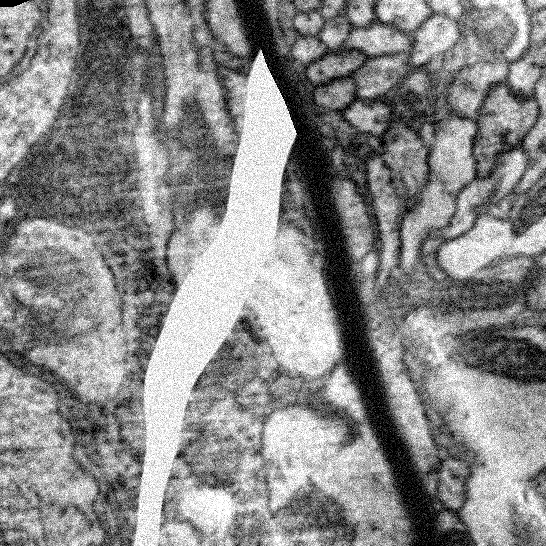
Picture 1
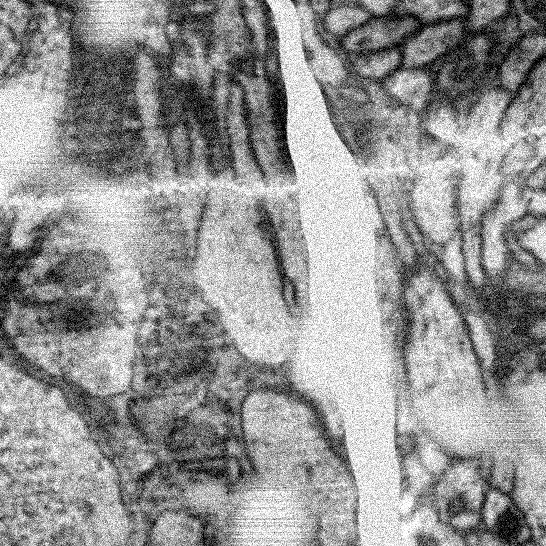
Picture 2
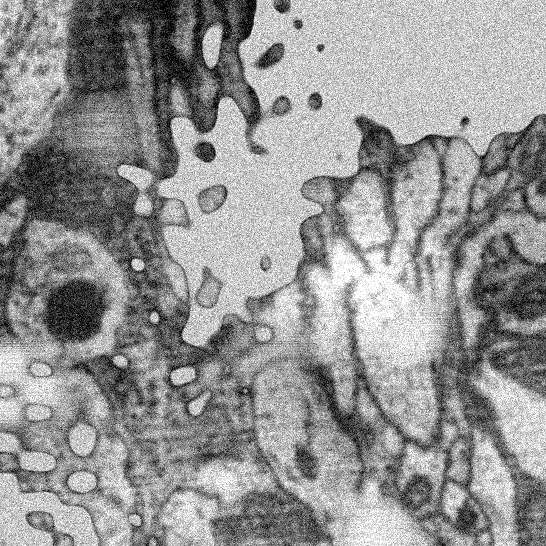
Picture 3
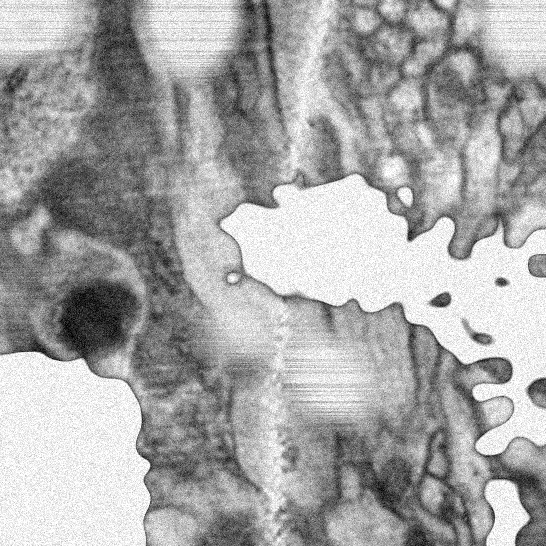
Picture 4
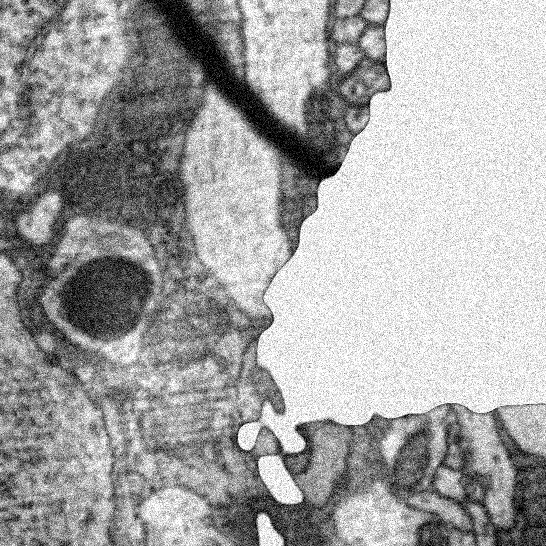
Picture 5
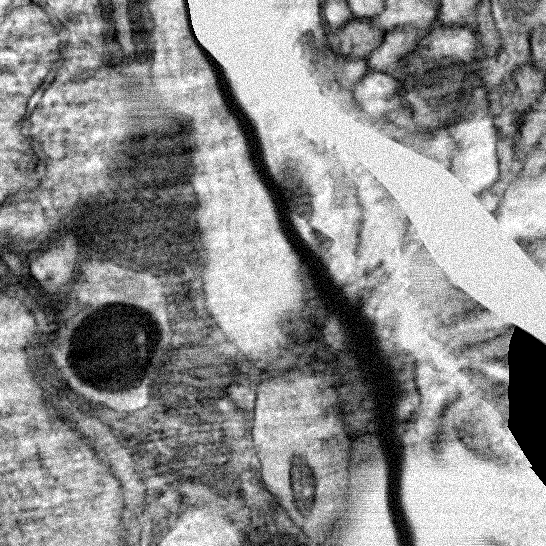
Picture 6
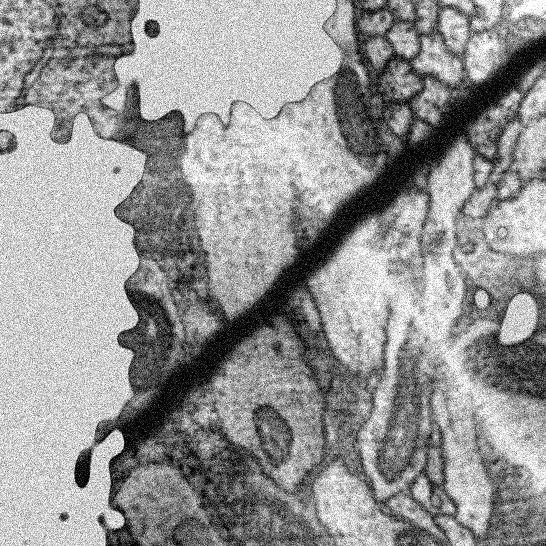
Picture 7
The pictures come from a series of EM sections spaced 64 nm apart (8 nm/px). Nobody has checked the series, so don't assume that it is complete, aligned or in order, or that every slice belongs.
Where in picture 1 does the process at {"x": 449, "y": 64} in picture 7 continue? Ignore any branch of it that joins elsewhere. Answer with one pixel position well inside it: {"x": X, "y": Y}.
{"x": 377, "y": 41}

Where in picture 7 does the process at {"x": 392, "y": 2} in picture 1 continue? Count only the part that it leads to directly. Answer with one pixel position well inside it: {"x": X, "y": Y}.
{"x": 452, "y": 25}

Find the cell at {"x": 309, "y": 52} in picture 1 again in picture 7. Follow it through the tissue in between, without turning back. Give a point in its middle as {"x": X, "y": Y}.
{"x": 378, "y": 51}

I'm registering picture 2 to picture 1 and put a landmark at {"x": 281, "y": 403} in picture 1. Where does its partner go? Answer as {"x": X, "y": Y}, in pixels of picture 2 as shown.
{"x": 253, "y": 396}

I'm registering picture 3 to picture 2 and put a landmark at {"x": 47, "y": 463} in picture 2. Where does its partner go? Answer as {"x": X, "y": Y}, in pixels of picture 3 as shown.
{"x": 56, "y": 446}

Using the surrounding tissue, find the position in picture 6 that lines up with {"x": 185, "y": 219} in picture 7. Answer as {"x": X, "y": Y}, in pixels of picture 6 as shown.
{"x": 198, "y": 232}

